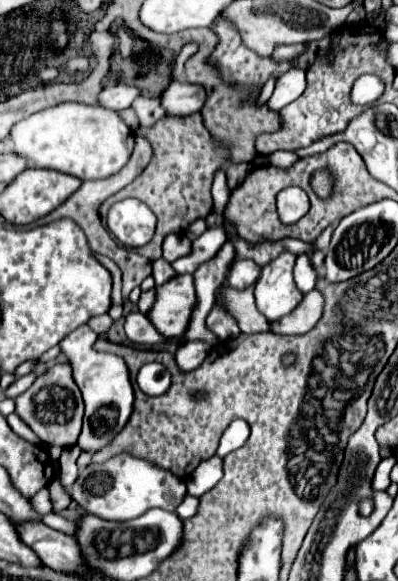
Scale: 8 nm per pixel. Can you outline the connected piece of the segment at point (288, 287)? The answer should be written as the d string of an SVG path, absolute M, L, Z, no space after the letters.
M281 253L277 259L273 259L261 269L255 297L257 309L269 321L277 321L289 315L303 299L303 293L293 281L295 259L297 257L293 253Z

